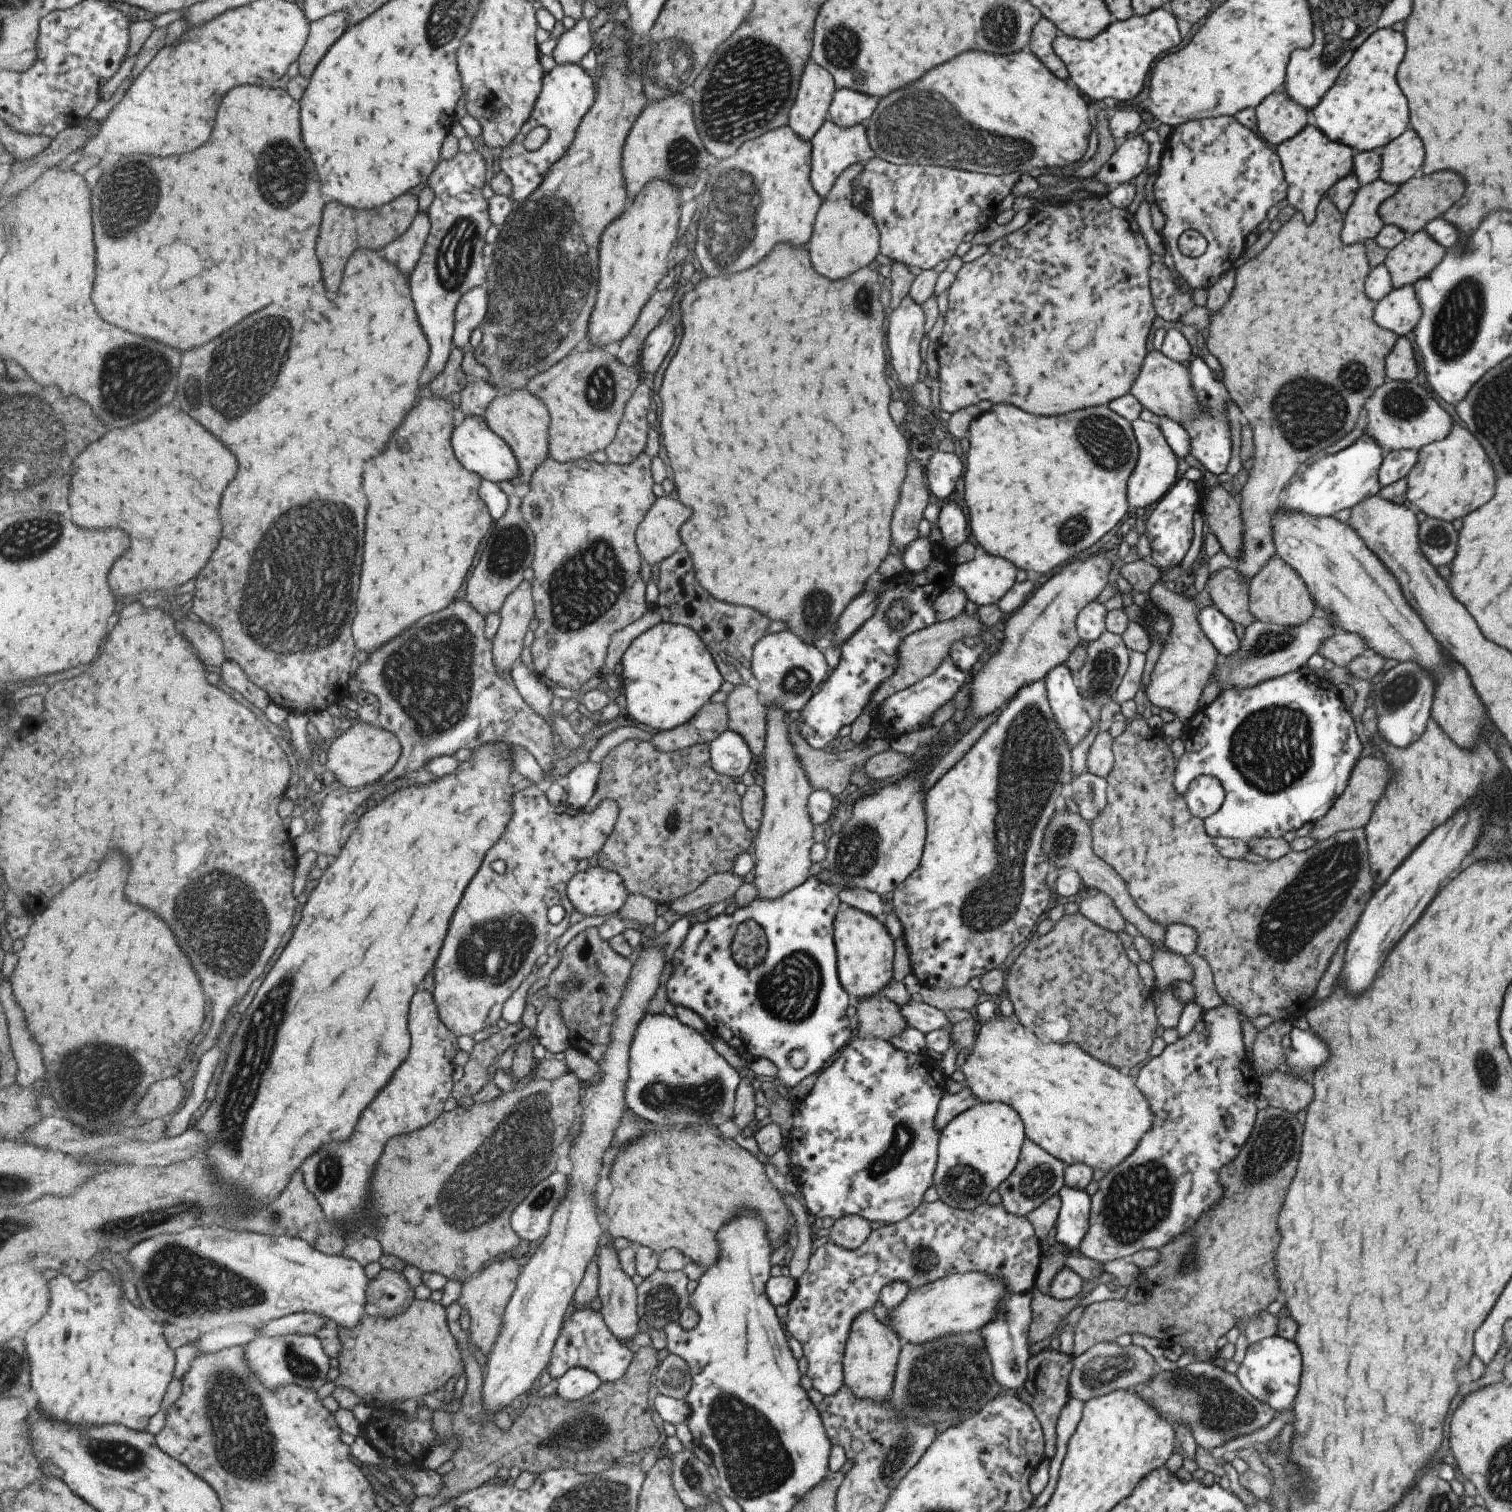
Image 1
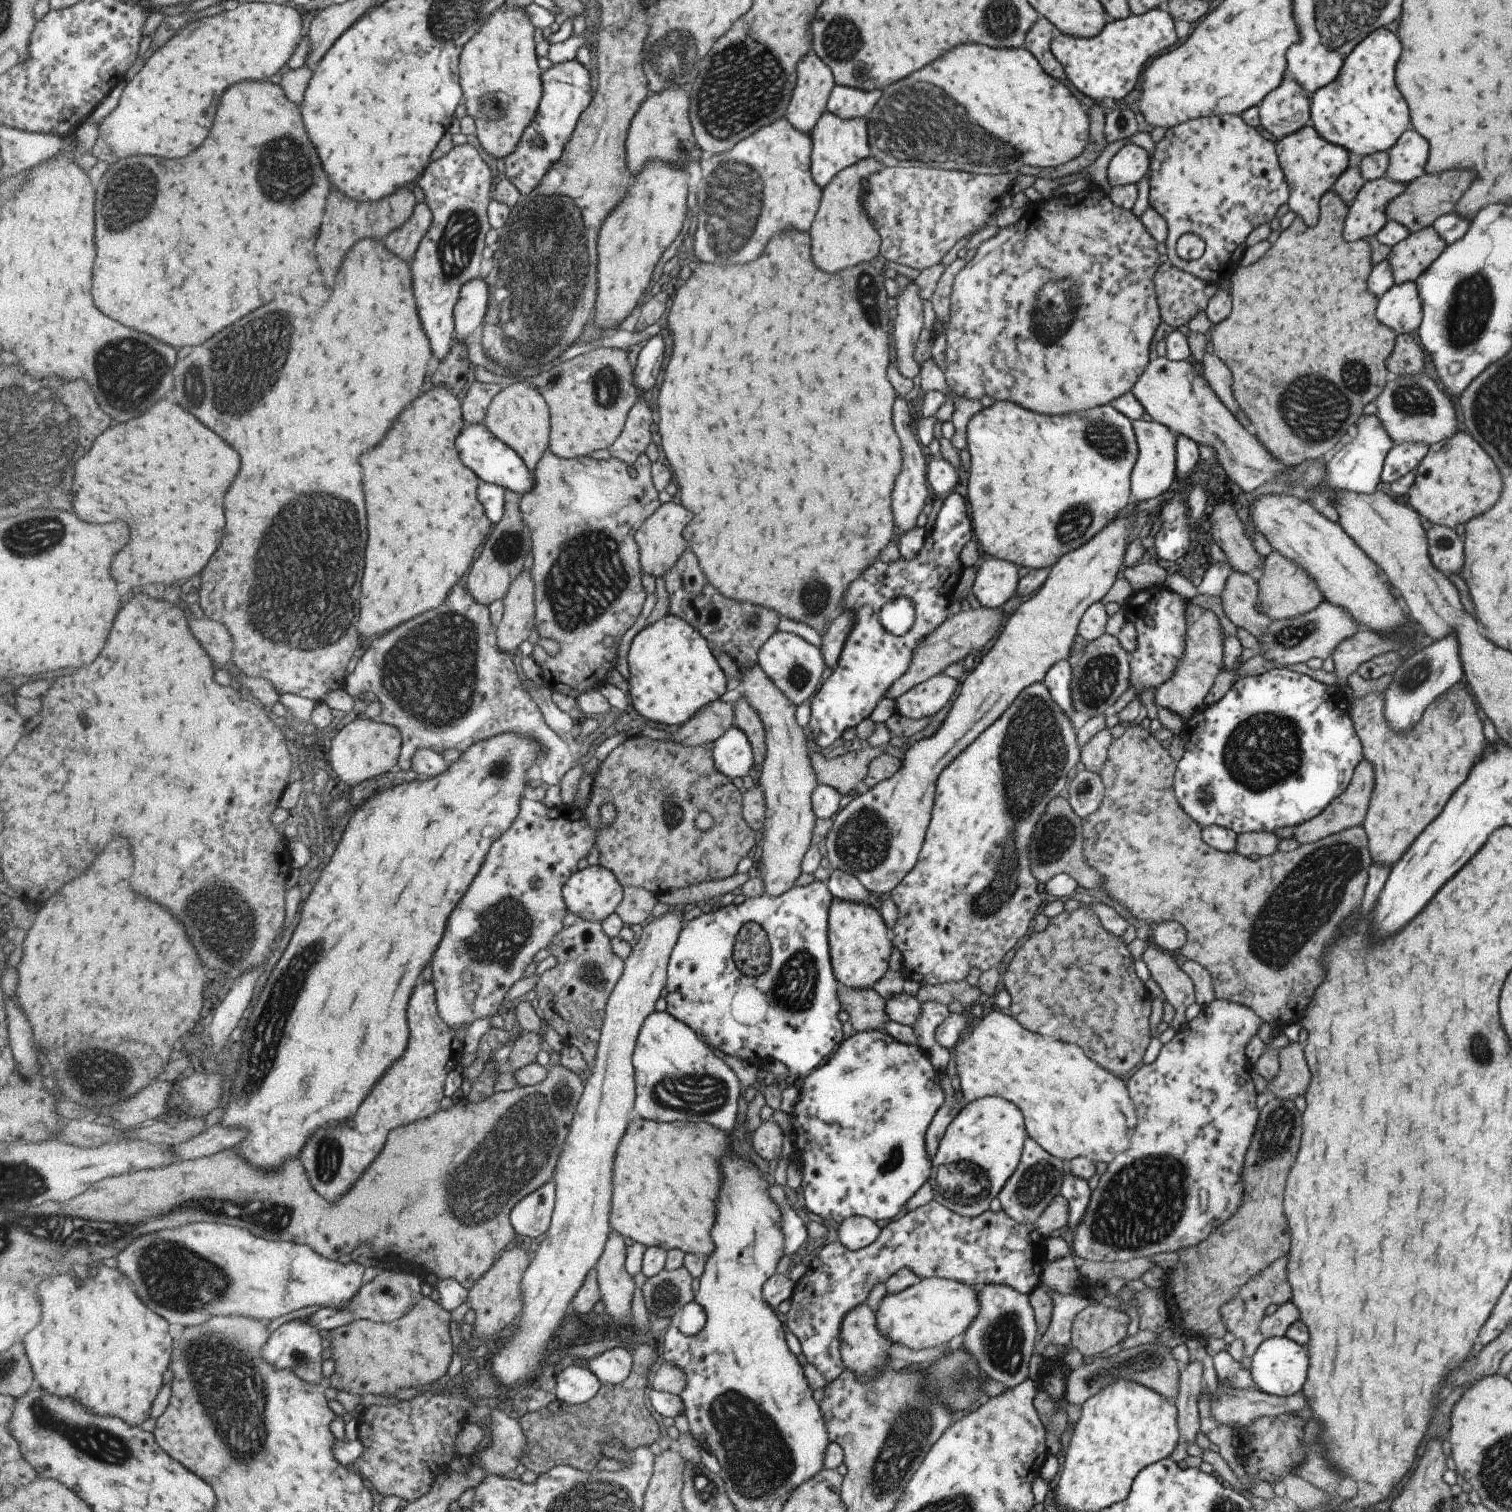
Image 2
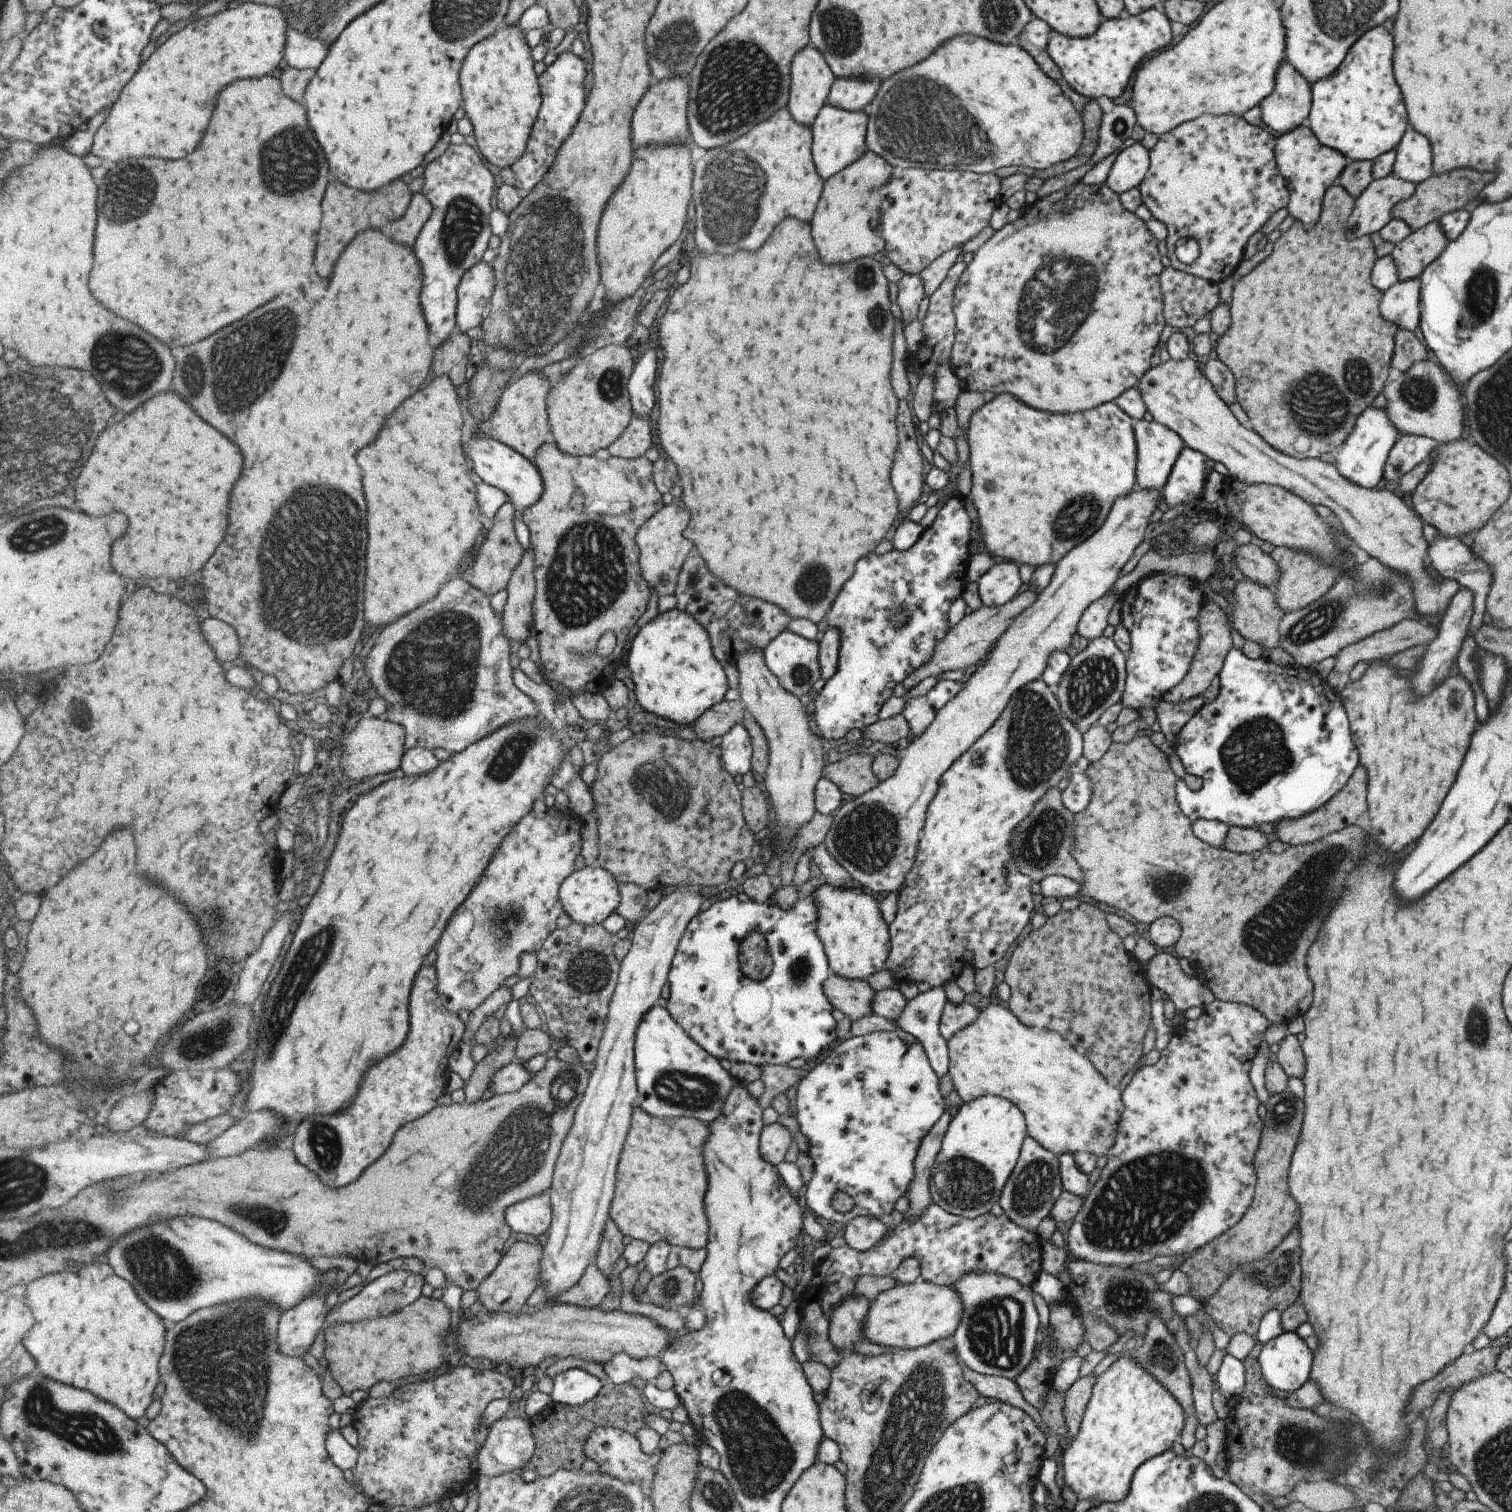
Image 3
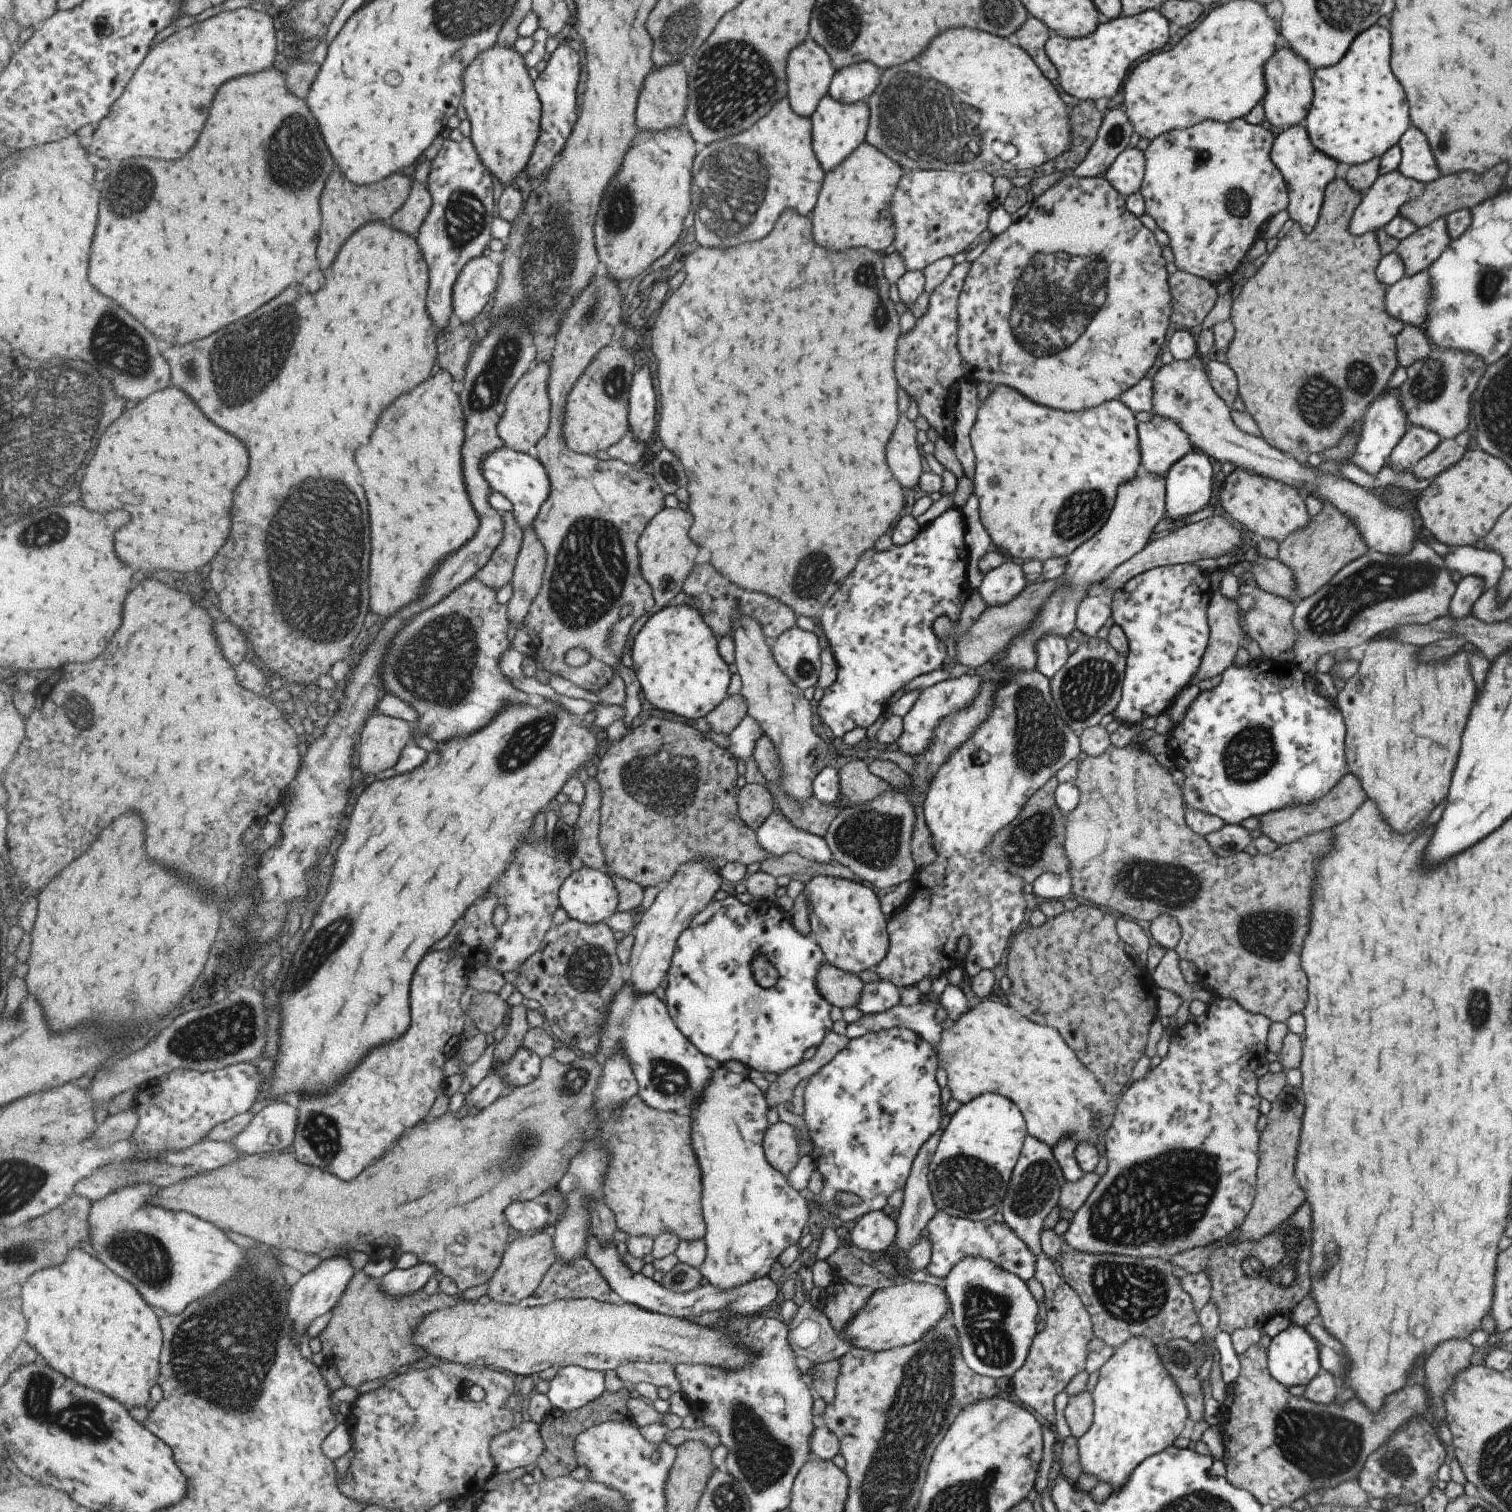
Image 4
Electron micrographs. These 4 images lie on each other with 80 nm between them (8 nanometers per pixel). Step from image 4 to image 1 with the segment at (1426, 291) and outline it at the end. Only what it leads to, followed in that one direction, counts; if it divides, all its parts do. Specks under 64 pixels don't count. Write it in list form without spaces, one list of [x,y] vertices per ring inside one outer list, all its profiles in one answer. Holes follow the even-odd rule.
[[[1406,285],[1392,289],[1375,304],[1373,320],[1377,326],[1393,332],[1396,337],[1402,337],[1416,328],[1421,314],[1414,289]]]

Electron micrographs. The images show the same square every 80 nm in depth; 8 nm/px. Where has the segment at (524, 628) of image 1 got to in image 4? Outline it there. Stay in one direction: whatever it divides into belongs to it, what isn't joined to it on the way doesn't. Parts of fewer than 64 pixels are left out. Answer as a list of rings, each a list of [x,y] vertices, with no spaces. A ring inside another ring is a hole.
[[[527,527],[512,580],[514,593],[507,603],[508,615],[516,627],[523,625],[533,601],[541,592],[547,561],[548,554],[536,528]]]

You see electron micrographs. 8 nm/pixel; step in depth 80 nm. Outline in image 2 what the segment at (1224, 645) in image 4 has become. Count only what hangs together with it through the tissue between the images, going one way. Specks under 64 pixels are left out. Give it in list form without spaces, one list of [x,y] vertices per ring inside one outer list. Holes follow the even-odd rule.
[[[1190,599],[1185,600],[1185,648],[1181,652],[1181,658],[1177,660],[1171,676],[1161,682],[1153,690],[1153,703],[1157,708],[1167,708],[1175,712],[1187,721],[1191,716],[1202,708],[1205,696],[1209,693],[1211,686],[1218,679],[1223,664],[1223,634],[1215,614],[1211,610],[1199,608],[1191,603]]]

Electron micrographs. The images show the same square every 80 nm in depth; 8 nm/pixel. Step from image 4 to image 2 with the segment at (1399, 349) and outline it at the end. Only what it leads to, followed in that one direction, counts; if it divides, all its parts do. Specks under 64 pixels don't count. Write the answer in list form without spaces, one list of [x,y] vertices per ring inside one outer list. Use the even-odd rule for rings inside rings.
[[[1399,334],[1394,348],[1385,360],[1386,370],[1392,376],[1415,376],[1423,369],[1423,354],[1409,334]]]

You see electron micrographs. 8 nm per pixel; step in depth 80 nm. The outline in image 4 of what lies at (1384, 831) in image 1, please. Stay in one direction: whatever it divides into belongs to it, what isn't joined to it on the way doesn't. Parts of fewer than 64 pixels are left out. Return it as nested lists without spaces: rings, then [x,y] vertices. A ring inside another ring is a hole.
[[[1393,630],[1376,634],[1372,639],[1368,640],[1356,673],[1344,682],[1344,688],[1337,693],[1335,700],[1345,725],[1344,759],[1348,765],[1349,772],[1355,774],[1361,780],[1363,792],[1371,800],[1377,802],[1377,806],[1379,806],[1383,818],[1387,820],[1387,824],[1395,832],[1409,832],[1411,828],[1415,828],[1419,822],[1423,822],[1427,818],[1431,808],[1447,792],[1447,786],[1449,786],[1449,780],[1451,780],[1451,772],[1453,772],[1453,766],[1455,766],[1455,758],[1457,758],[1457,752],[1459,752],[1463,724],[1467,720],[1467,712],[1469,712],[1469,706],[1471,706],[1473,696],[1475,696],[1475,684],[1473,684],[1473,678],[1471,678],[1471,672],[1469,672],[1469,654],[1467,652],[1457,652],[1449,660],[1443,660],[1443,662],[1429,662],[1429,664],[1425,664],[1425,662],[1417,662],[1415,660],[1419,646],[1411,646],[1411,644],[1407,646],[1403,642],[1395,642],[1395,638],[1389,636],[1389,634],[1393,634]]]

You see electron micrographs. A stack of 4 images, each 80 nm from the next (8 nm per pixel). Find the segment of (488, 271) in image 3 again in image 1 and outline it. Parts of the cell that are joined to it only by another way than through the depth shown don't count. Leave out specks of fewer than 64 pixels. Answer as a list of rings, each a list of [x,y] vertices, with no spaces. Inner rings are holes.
[[[487,283],[473,287],[461,298],[456,308],[456,332],[454,335],[455,347],[465,351],[469,348],[471,334],[481,328],[488,314],[488,289]]]

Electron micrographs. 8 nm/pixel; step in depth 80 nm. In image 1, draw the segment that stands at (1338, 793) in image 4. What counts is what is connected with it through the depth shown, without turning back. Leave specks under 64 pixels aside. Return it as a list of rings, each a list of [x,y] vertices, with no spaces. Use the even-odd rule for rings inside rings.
[[[1371,755],[1360,758],[1350,772],[1346,787],[1333,801],[1331,808],[1321,818],[1312,822],[1308,836],[1315,841],[1322,841],[1341,831],[1363,829],[1371,816],[1376,800],[1380,797],[1386,785],[1386,780],[1388,779],[1387,768],[1386,762],[1379,760],[1379,758],[1373,758]]]

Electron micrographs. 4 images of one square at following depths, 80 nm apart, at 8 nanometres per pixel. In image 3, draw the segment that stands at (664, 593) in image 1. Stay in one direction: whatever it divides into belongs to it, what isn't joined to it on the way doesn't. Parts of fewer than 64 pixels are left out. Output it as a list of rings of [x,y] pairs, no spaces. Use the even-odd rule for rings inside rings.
[[[690,556],[681,568],[677,588],[675,588],[676,606],[674,609],[693,613],[699,624],[704,626],[711,636],[713,650],[722,665],[736,666],[737,656],[743,654],[749,646],[765,648],[779,632],[792,620],[775,604],[741,596],[731,586],[721,584],[717,576],[709,572],[709,566],[701,556]]]

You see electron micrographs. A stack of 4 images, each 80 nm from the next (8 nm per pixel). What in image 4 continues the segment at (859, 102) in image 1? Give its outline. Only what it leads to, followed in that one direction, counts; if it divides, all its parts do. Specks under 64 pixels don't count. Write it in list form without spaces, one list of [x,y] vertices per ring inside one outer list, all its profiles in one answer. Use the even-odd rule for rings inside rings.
[[[863,61],[841,67],[832,74],[827,93],[837,102],[866,101],[877,86],[880,73],[878,66]]]

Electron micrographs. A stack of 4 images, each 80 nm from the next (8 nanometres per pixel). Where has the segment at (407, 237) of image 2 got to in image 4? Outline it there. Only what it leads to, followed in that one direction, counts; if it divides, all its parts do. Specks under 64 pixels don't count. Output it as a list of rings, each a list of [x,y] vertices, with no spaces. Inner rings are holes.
[[[413,181],[412,191],[409,193],[405,208],[401,208],[401,212],[393,216],[393,226],[397,230],[417,234],[433,203],[434,198],[428,185],[424,186],[421,182]]]

